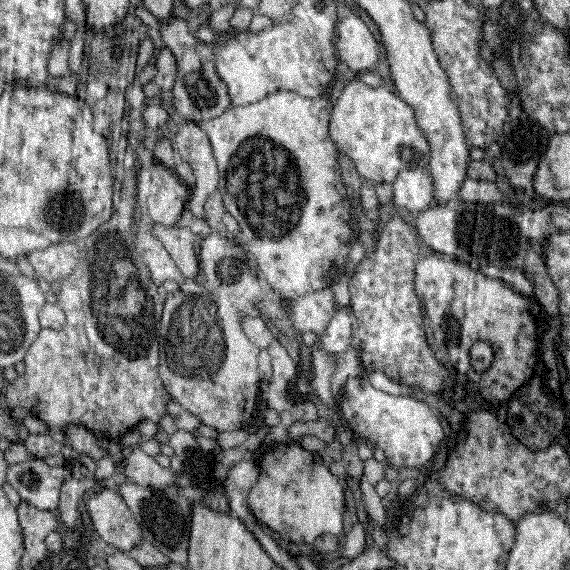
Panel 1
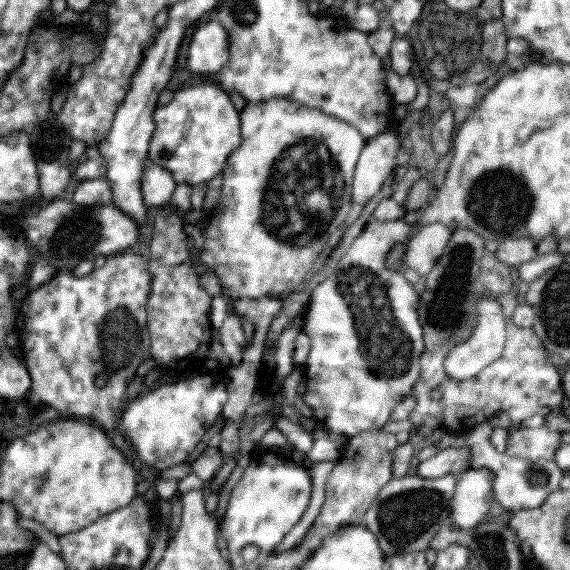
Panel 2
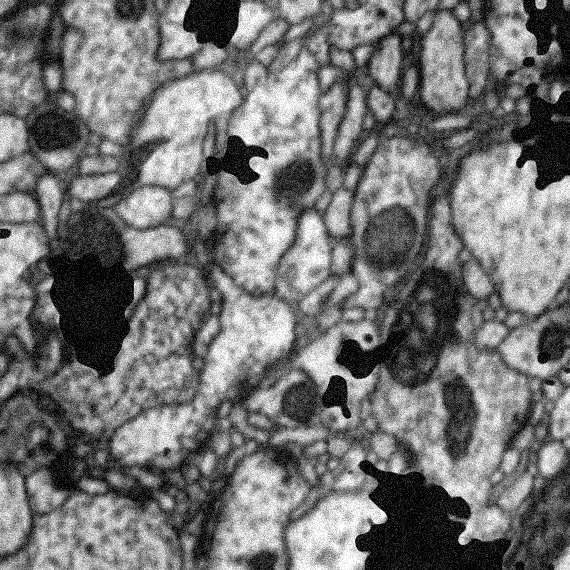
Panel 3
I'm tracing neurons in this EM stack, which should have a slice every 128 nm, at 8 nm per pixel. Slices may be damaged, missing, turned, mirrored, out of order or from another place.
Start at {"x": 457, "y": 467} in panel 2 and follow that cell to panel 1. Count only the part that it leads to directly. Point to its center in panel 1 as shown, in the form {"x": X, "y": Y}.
{"x": 142, "y": 469}

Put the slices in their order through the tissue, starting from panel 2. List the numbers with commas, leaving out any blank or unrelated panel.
2, 1, 3

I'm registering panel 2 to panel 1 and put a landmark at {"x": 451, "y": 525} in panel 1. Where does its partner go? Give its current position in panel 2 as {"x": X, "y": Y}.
{"x": 118, "y": 525}

